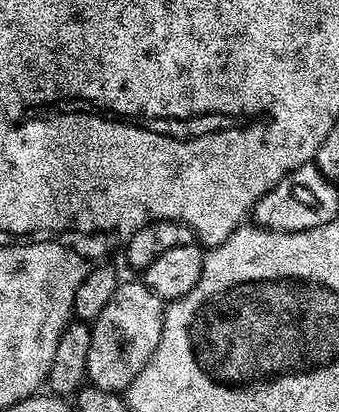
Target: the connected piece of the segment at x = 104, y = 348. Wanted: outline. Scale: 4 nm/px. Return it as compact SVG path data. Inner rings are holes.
M142 282L135 284L120 283L119 289L109 298L105 310L91 324L91 341L89 342L89 362L87 363L87 380L94 387L110 392L122 393L141 374L141 370L149 362L149 358L157 350L157 342L161 342L163 314L165 302L157 298Z

